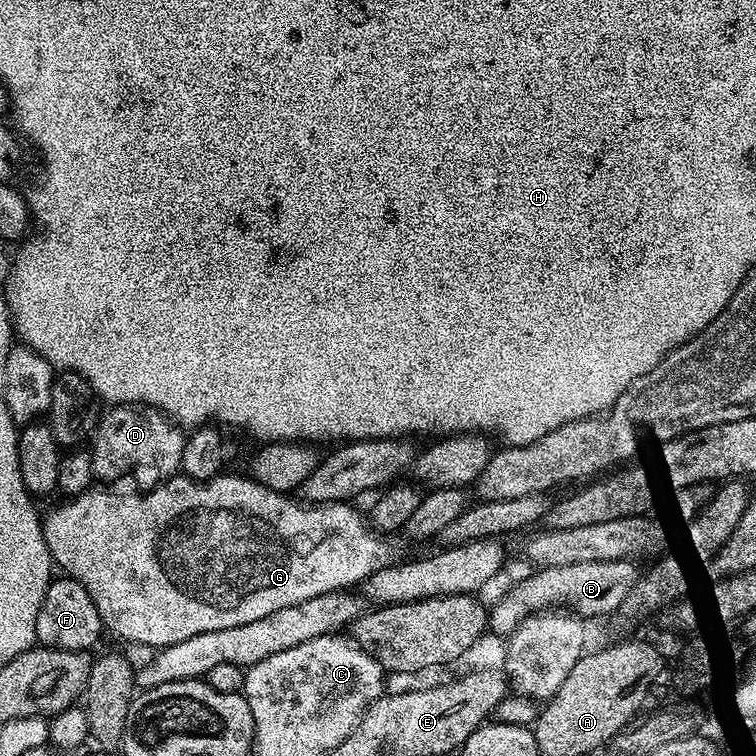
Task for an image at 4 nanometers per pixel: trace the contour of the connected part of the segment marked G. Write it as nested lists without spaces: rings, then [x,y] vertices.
[[[183,474],[169,476],[167,480],[156,485],[155,488],[149,488],[141,491],[141,496],[136,492],[128,492],[123,496],[120,492],[96,492],[97,490],[89,490],[80,496],[71,497],[67,502],[60,502],[56,509],[53,510],[49,516],[43,517],[42,523],[44,525],[44,537],[46,538],[46,546],[52,555],[52,563],[61,573],[70,574],[72,579],[77,580],[86,590],[86,594],[90,594],[90,598],[94,598],[94,606],[98,606],[98,614],[100,620],[103,622],[105,629],[110,633],[113,632],[116,636],[121,636],[124,640],[129,640],[132,644],[145,644],[151,650],[159,650],[166,646],[174,646],[174,642],[186,642],[186,638],[194,638],[194,634],[206,634],[210,630],[230,630],[230,626],[242,626],[246,622],[258,622],[262,618],[266,618],[266,614],[274,614],[274,610],[282,610],[286,606],[294,606],[298,602],[306,602],[306,598],[318,598],[318,594],[326,594],[327,592],[338,592],[341,590],[350,590],[356,586],[363,585],[365,578],[370,574],[374,574],[383,568],[389,568],[392,564],[397,563],[400,548],[395,544],[395,539],[389,538],[387,535],[381,534],[368,523],[363,515],[360,516],[351,507],[348,502],[341,502],[339,504],[306,504],[299,499],[293,498],[291,495],[275,492],[266,486],[262,486],[258,482],[254,482],[247,475],[228,476],[229,474],[221,474],[215,476],[214,479],[207,482],[199,480],[192,480],[190,477]]]

